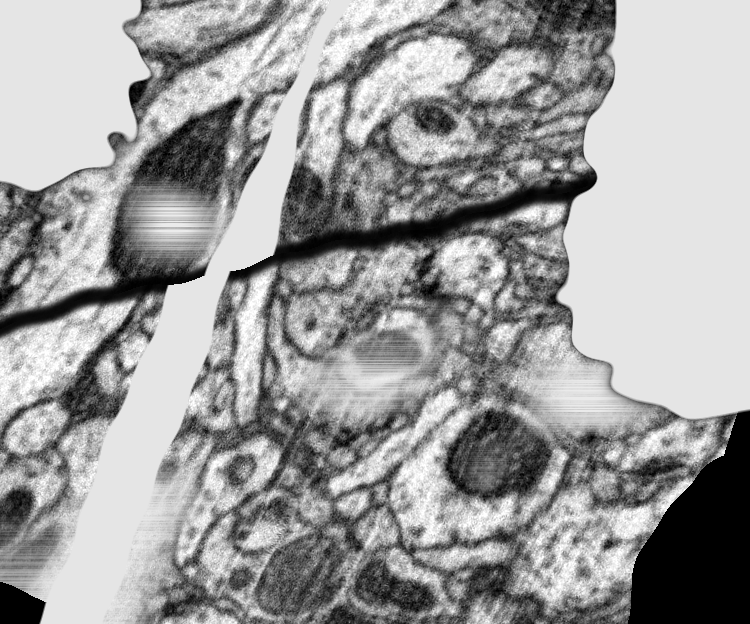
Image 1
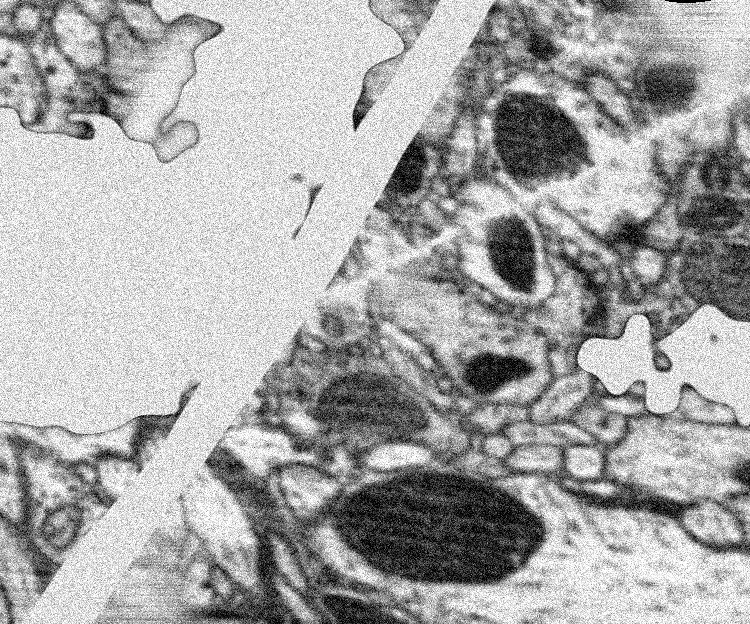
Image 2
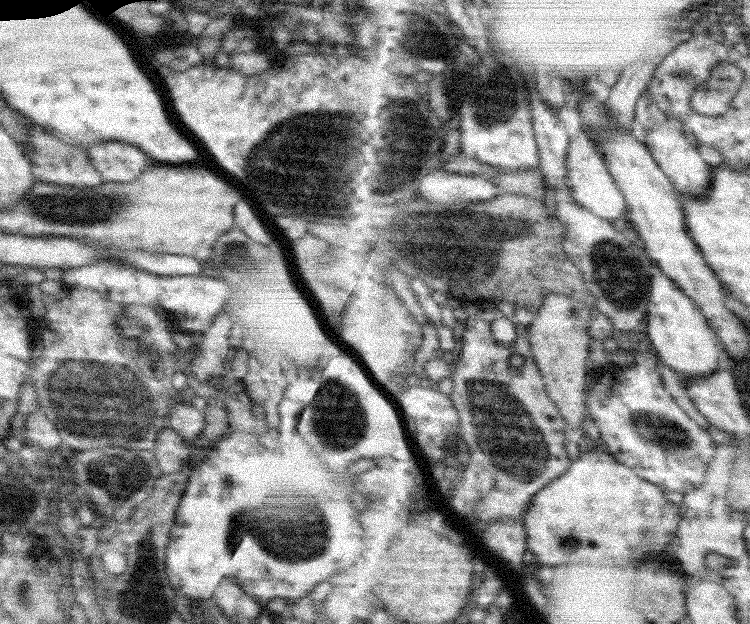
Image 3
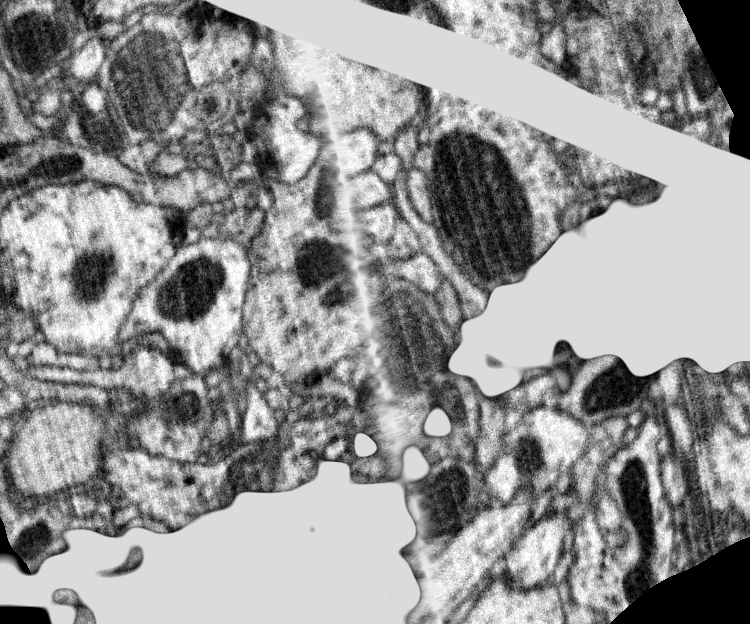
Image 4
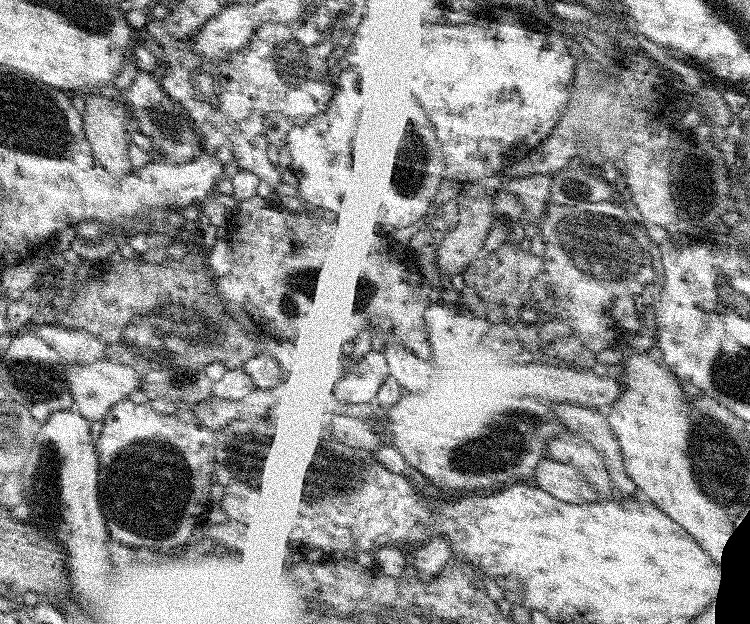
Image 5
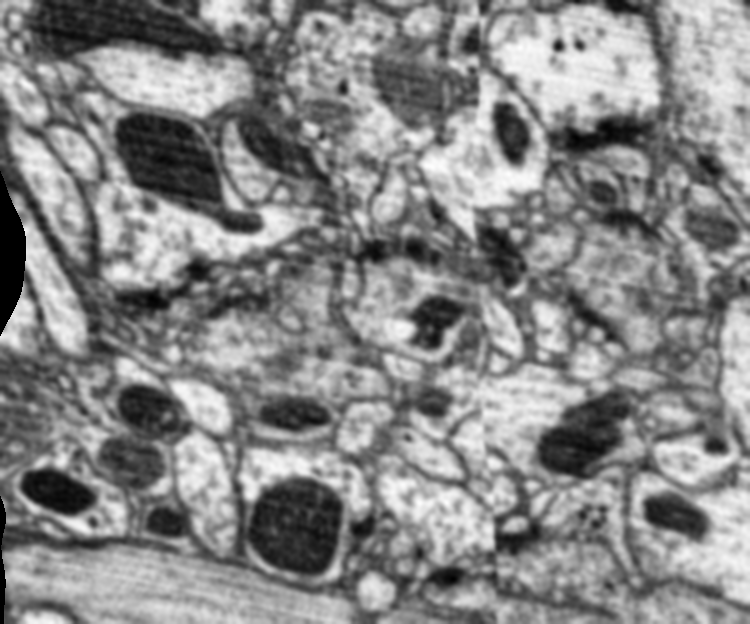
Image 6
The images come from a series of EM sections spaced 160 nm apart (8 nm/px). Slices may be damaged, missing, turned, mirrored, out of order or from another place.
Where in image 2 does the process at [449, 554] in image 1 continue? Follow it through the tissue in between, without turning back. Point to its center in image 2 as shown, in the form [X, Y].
[599, 86]

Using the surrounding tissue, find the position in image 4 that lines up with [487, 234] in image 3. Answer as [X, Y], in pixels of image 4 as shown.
[428, 370]

